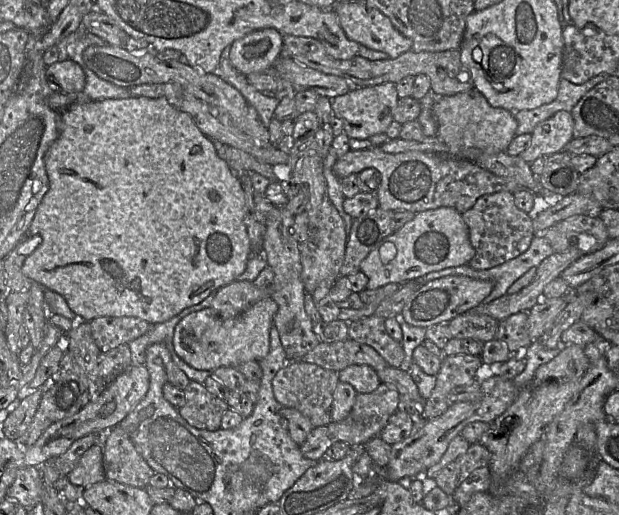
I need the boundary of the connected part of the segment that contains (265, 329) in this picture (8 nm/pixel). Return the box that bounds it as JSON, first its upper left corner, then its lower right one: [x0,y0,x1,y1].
[172,297,277,372]

